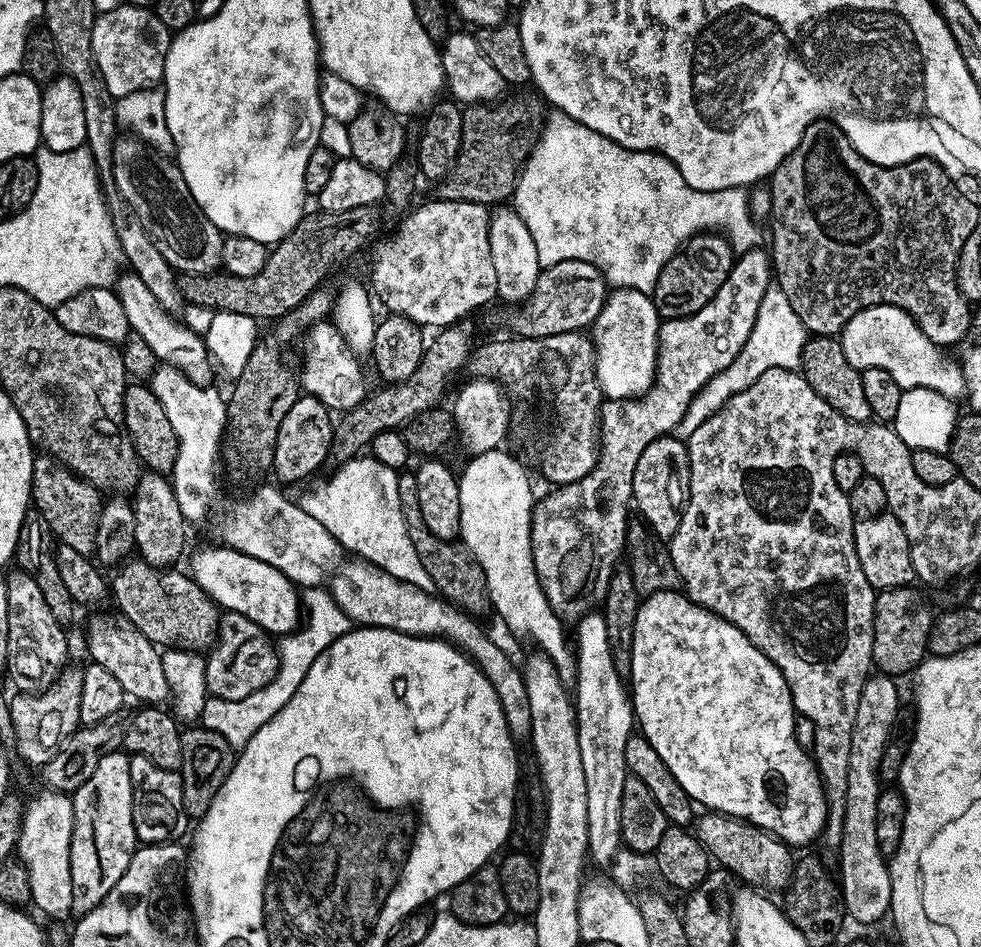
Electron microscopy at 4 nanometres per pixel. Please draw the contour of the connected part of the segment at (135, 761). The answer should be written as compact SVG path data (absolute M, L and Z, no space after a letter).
M132 756L130 766L130 782L132 783L132 813L134 814L134 830L136 839L141 845L167 844L179 841L184 831L189 831L190 817L184 809L182 798L182 778L179 771L162 770L162 766L154 766L150 758Z

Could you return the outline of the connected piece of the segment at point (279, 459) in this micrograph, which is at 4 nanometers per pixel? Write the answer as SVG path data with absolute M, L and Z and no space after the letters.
M302 394L294 402L294 406L290 406L290 414L286 414L286 418L282 420L270 465L271 471L276 471L277 478L281 480L281 485L296 484L299 480L314 475L323 466L324 460L326 464L332 450L332 416L333 413L317 396Z

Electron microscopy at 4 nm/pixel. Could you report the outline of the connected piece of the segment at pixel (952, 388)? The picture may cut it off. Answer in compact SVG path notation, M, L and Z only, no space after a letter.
M879 304L873 308L861 308L858 314L854 314L848 319L848 324L839 333L838 339L846 358L850 358L854 367L861 370L865 368L886 370L886 374L890 374L890 378L894 378L894 382L898 382L898 386L902 390L929 388L949 398L965 395L963 367L959 363L947 364L940 357L941 349L933 344L930 338L926 338L926 334L922 334L922 330L908 313L901 308L896 308L893 304Z

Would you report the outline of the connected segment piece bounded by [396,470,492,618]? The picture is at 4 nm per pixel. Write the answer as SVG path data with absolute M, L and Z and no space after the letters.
M404 470L399 473L396 480L396 496L398 507L403 515L405 524L408 525L408 537L414 542L414 550L418 550L418 562L422 562L422 570L430 574L430 582L443 599L455 608L461 608L473 618L481 618L492 608L492 600L488 597L486 574L480 563L474 559L459 543L443 540L434 534L422 522L422 509L418 506L418 486L415 475Z

